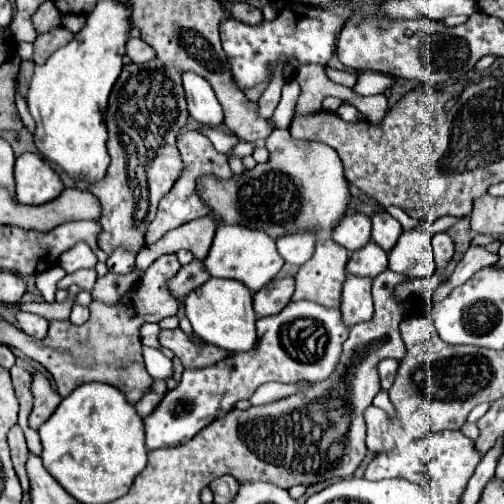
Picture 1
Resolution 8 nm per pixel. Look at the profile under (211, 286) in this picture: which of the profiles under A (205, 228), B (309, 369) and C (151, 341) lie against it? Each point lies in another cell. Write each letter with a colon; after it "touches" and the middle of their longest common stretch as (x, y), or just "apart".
A: apart
B: touches (254, 343)
C: apart

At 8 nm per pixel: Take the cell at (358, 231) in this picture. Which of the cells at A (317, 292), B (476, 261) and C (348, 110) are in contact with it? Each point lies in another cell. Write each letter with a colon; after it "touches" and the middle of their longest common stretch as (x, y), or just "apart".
A: touches (338, 243)
B: apart
C: apart

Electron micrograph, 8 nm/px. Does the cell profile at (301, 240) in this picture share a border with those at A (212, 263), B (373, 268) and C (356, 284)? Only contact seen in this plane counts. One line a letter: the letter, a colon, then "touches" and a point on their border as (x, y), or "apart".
A: touches (279, 254)
B: apart
C: apart

